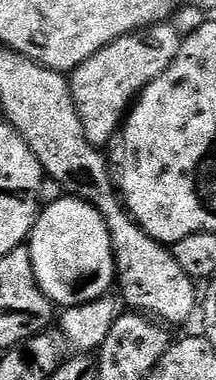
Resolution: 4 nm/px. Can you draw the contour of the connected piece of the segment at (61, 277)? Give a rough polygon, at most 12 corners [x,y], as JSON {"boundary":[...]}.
{"boundary":[[56,200],[26,241],[53,305],[107,296],[116,259],[102,214]]}

